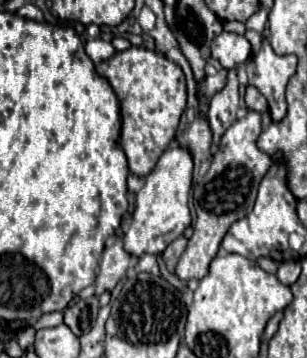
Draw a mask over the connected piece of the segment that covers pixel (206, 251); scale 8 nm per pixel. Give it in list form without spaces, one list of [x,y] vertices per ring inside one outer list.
[[[248,110],[244,118],[238,118],[222,136],[210,170],[202,182],[194,186],[194,208],[198,218],[194,224],[194,234],[176,264],[176,276],[180,280],[202,280],[208,274],[208,266],[216,256],[228,228],[252,210],[258,184],[272,166],[272,158],[256,146],[260,130],[260,114],[256,110]]]

